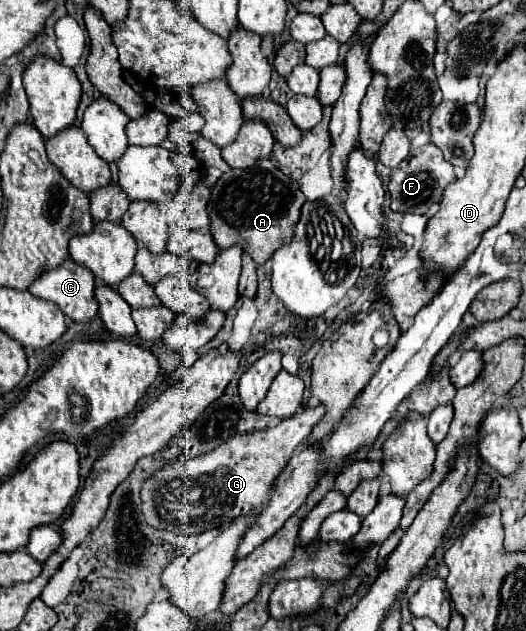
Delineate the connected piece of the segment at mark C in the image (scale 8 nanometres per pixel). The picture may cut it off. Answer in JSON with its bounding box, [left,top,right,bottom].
[29,258,99,320]

